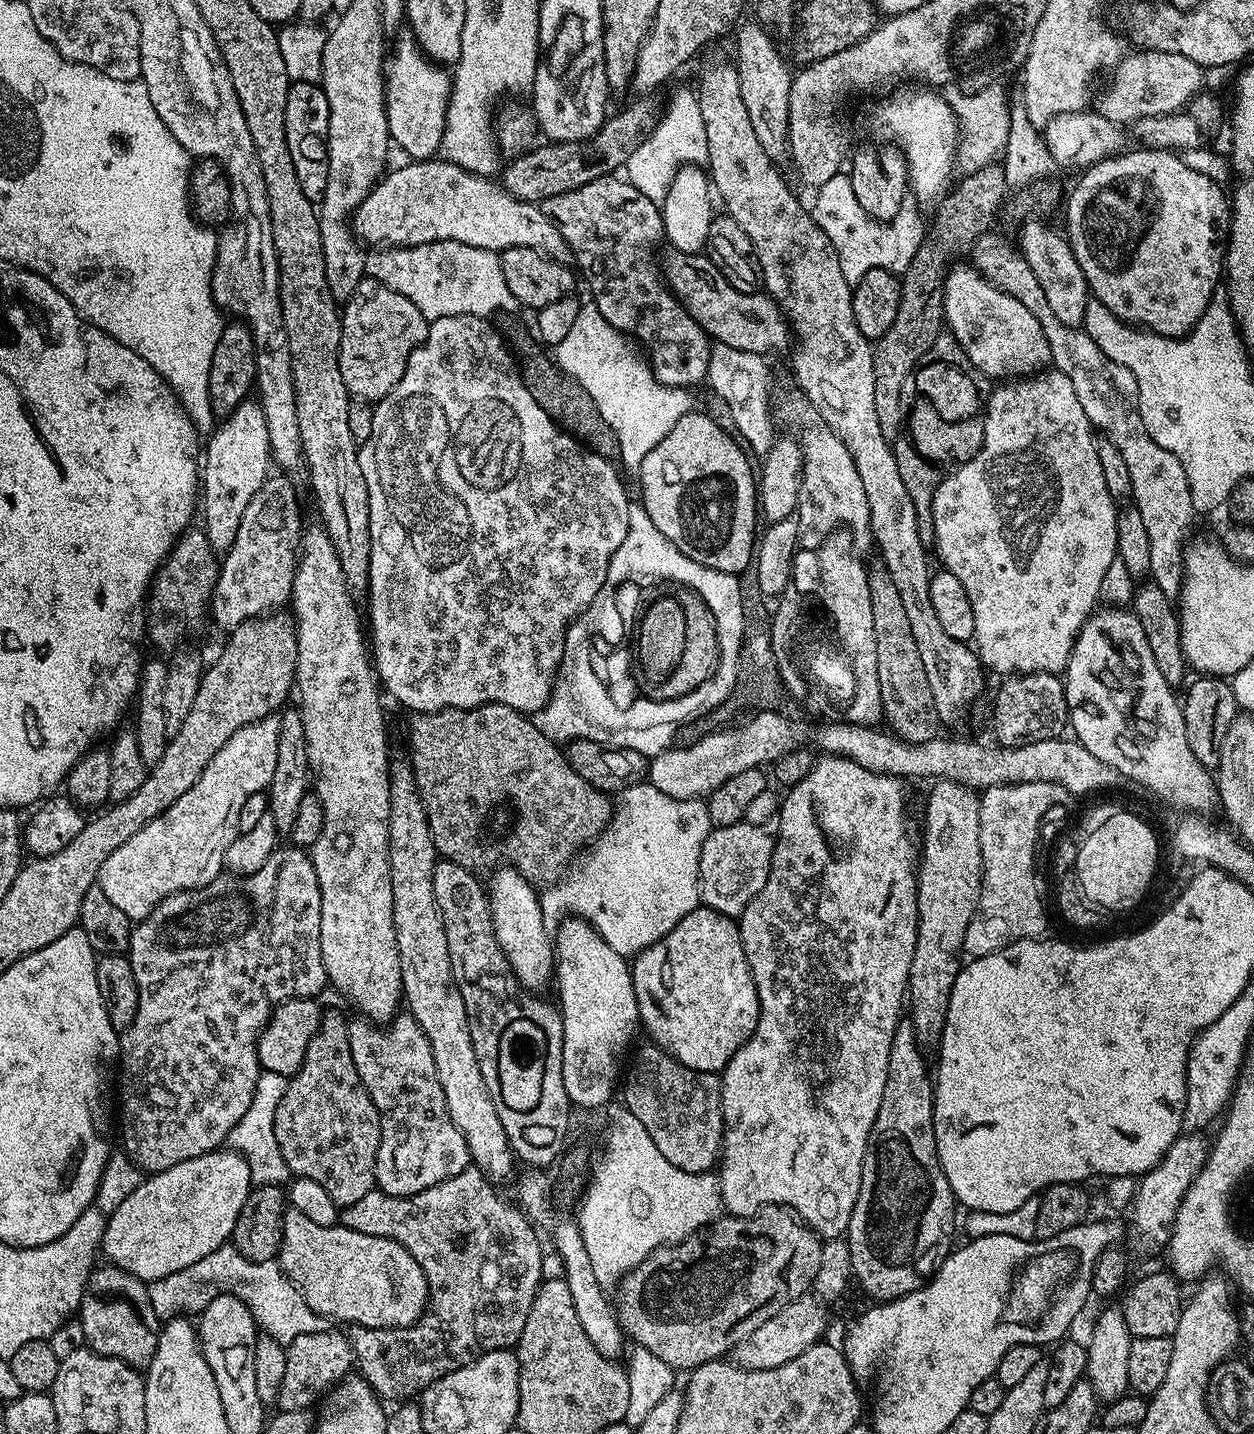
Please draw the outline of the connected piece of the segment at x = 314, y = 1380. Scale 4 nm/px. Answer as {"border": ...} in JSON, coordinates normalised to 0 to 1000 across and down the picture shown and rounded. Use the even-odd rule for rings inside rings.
{"border":[[[253,927],[245,929],[234,933],[228,939],[228,955],[225,958],[223,968],[220,971],[219,981],[224,982],[227,986],[242,983],[245,976],[256,973],[255,969],[263,963],[269,963],[270,960],[279,951],[281,952],[282,944],[278,932],[274,929],[258,929]]]}

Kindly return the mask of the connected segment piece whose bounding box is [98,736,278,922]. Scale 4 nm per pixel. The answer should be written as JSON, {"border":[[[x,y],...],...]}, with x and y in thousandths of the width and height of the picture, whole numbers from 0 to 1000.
{"border":[[[188,513],[188,516],[183,514],[163,535],[163,538],[155,545],[155,548],[152,548],[152,551],[145,554],[145,556],[142,556],[126,570],[113,576],[113,579],[110,579],[110,582],[107,582],[104,587],[97,587],[97,590],[94,590],[94,593],[91,593],[91,596],[88,596],[85,601],[81,601],[78,616],[84,621],[85,626],[105,643],[117,642],[131,628],[139,623],[163,619],[175,612],[172,610],[175,605],[177,608],[179,605],[180,593],[190,582],[191,565],[195,561],[198,555],[211,552],[214,546],[221,543],[222,516],[217,516],[217,524],[214,524],[211,530],[201,530],[201,533],[198,533],[195,527],[198,527],[198,524],[195,524],[195,513]]]}

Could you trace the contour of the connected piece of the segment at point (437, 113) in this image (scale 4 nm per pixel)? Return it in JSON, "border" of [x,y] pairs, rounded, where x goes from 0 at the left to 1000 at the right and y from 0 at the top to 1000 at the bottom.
{"border":[[[325,26],[316,33],[313,48],[308,50],[309,94],[329,112],[347,109],[352,105],[359,53],[352,47],[344,46],[333,36],[331,27]]]}

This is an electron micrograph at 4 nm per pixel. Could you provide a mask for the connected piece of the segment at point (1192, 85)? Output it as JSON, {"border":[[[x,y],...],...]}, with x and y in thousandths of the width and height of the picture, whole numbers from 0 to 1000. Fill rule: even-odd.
{"border":[[[903,35],[900,40],[887,50],[884,62],[877,67],[876,78],[884,85],[890,84],[906,84],[909,81],[927,81],[929,78],[942,77],[949,68],[958,61],[956,45],[949,43],[943,38]],[[955,61],[955,61],[954,61]],[[954,61],[954,62],[953,62]]]}

